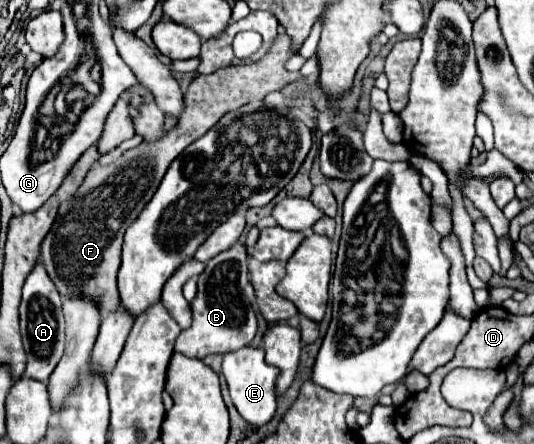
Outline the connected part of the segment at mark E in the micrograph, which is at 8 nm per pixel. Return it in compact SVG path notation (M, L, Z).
M249 345L223 355L223 377L227 379L231 401L237 407L237 411L241 413L241 417L253 425L269 423L269 419L273 419L275 407L277 407L277 401L275 401L277 369L267 365L263 357L265 357L265 353L261 347L249 347Z

